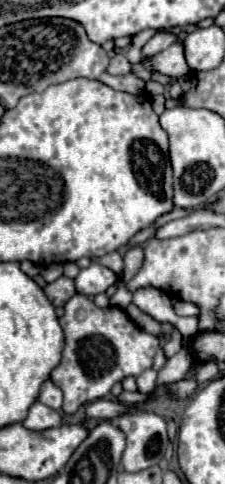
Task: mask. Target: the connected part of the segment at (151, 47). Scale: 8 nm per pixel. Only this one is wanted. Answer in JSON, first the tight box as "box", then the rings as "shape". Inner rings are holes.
{"box":[143,30,179,58],"shape":[[[165,30],[155,32],[155,36],[143,46],[143,58],[153,56],[153,54],[157,54],[157,52],[169,48],[169,46],[175,44],[175,42],[179,42],[179,36],[177,36],[177,34],[173,34],[173,32],[165,32]]]}

